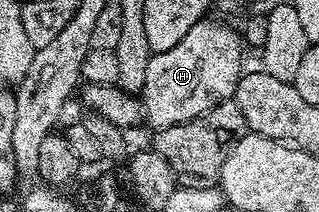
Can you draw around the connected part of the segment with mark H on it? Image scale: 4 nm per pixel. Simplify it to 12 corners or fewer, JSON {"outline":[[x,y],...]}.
{"outline":[[224,21],[194,23],[153,53],[147,124],[186,123],[229,100],[246,45]]}

